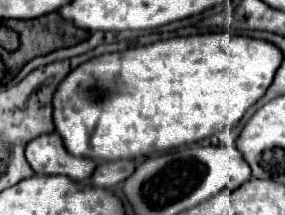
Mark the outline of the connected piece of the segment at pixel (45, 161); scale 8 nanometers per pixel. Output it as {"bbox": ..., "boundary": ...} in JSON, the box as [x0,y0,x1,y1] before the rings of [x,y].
{"bbox":[25,133,97,181],"boundary":[[[57,133],[33,139],[25,157],[37,175],[67,175],[73,181],[85,181],[93,175],[97,163],[93,159],[71,155]]]}

